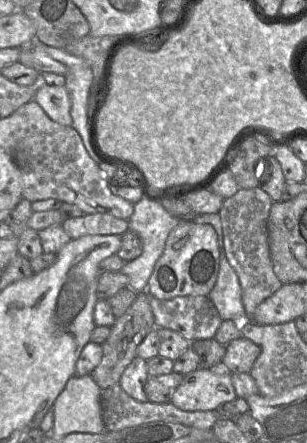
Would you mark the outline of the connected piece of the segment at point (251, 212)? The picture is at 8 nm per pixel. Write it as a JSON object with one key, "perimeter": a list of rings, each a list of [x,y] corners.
{"perimeter":[[[257,186],[251,189],[239,189],[233,196],[224,199],[218,212],[226,257],[239,278],[246,320],[252,320],[258,305],[283,285],[273,271],[270,258],[267,220],[272,203],[270,196]]]}

